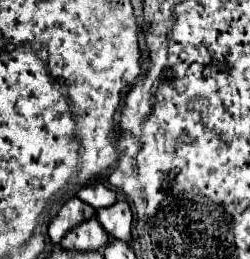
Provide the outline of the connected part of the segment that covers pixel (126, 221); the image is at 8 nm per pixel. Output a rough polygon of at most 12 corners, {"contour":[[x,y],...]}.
{"contour":[[126,201],[98,209],[96,219],[112,239],[132,243]]}

